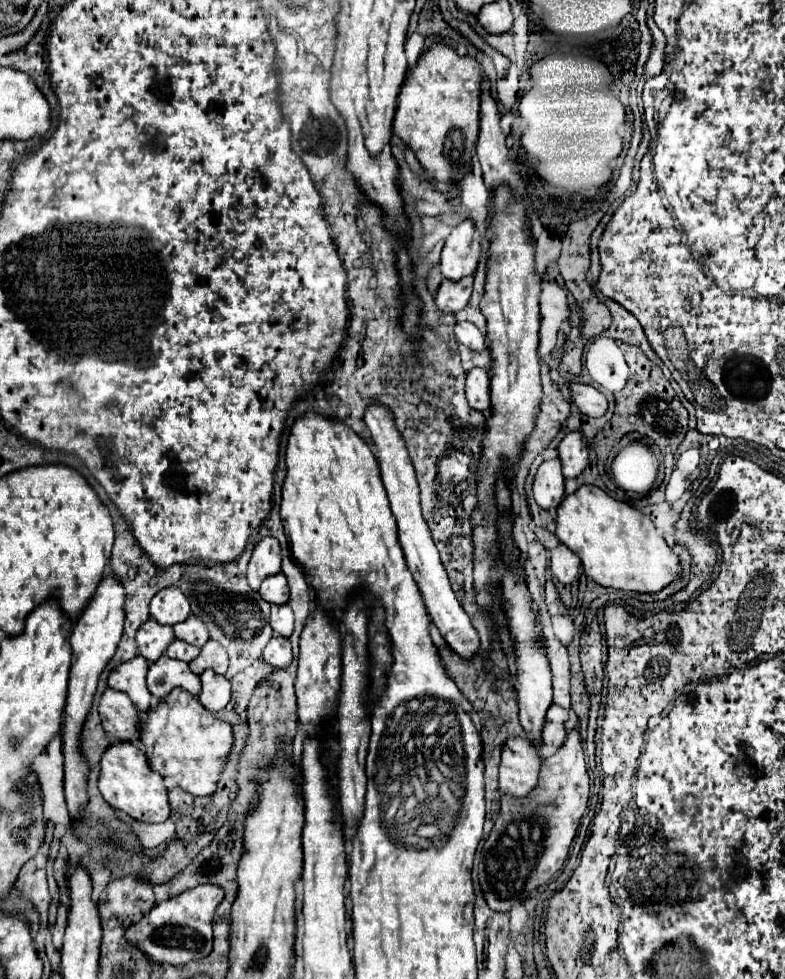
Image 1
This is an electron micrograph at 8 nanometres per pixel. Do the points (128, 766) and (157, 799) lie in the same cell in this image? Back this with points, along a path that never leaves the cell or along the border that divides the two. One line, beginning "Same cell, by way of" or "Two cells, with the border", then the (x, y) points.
Same cell, by way of (138, 789)

